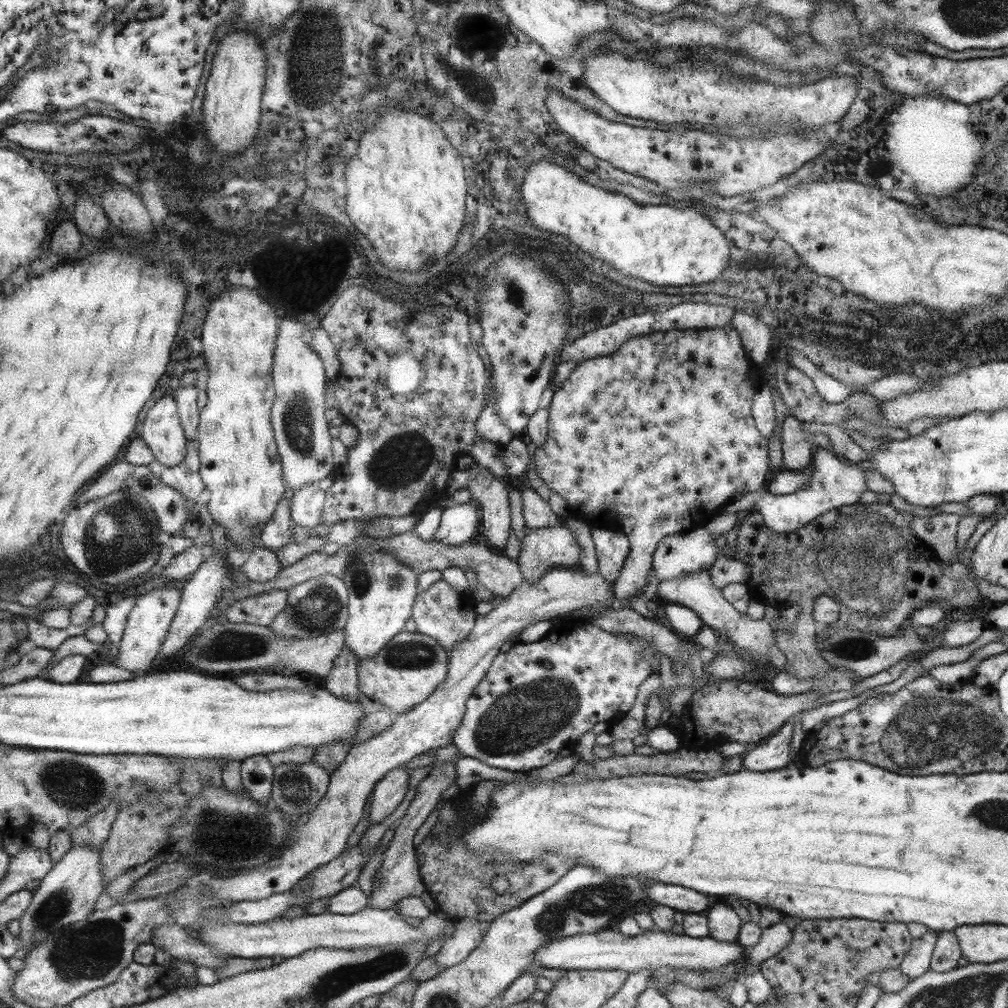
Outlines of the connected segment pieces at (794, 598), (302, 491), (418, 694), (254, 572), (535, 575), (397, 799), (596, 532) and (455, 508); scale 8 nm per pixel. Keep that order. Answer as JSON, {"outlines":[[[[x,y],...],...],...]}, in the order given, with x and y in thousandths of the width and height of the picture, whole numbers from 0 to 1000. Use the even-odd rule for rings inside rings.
{"outlines":[[[[851,498],[832,502],[830,505],[820,507],[816,512],[812,512],[808,518],[790,526],[786,530],[786,536],[784,536],[784,530],[766,528],[764,522],[757,516],[756,509],[749,508],[738,514],[738,518],[732,523],[731,542],[726,555],[744,562],[745,573],[742,575],[741,582],[745,590],[749,590],[752,597],[759,599],[764,608],[771,607],[782,600],[795,601],[792,613],[789,615],[788,628],[786,630],[774,628],[770,633],[771,641],[780,650],[779,668],[794,673],[804,673],[825,663],[812,651],[811,646],[811,637],[818,633],[821,622],[831,620],[834,623],[860,625],[871,631],[883,632],[890,629],[895,617],[906,609],[905,605],[911,605],[927,595],[935,597],[942,607],[948,607],[951,603],[956,605],[960,602],[966,603],[970,599],[974,590],[964,575],[960,563],[951,558],[938,560],[930,555],[927,546],[905,529],[903,520],[907,514],[908,512],[889,506],[885,499]],[[813,591],[823,591],[826,595],[837,598],[837,609],[833,609],[835,618],[819,620],[808,615],[808,600]]],[[[316,479],[294,485],[288,503],[291,520],[305,525],[317,521],[322,496],[323,489],[316,483]]],[[[396,627],[375,647],[375,651],[356,655],[356,687],[380,698],[393,708],[415,700],[439,678],[446,666],[446,648],[428,631],[411,627]]],[[[258,541],[248,547],[248,553],[238,563],[250,577],[268,577],[280,565],[274,548]]],[[[556,522],[546,524],[523,524],[518,534],[518,545],[512,558],[515,561],[516,567],[522,577],[528,581],[534,574],[547,566],[548,562],[558,563],[559,562],[567,562],[574,558],[575,542],[569,532],[568,526]]],[[[397,759],[372,778],[367,796],[367,818],[375,817],[383,809],[391,806],[405,786],[408,763]]],[[[587,523],[593,568],[603,578],[611,578],[625,550],[623,534],[609,523]]],[[[472,499],[449,500],[438,506],[437,522],[431,531],[431,538],[440,542],[454,542],[467,537],[474,526],[477,514]]]]}

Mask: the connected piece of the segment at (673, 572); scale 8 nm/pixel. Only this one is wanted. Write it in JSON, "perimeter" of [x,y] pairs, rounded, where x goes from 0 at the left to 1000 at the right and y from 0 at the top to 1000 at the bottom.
{"perimeter":[[[698,523],[690,524],[680,529],[672,529],[664,531],[654,541],[654,545],[650,548],[649,563],[642,568],[642,578],[647,575],[653,575],[653,578],[659,575],[669,575],[682,569],[692,568],[692,566],[702,566],[708,563],[710,559],[710,536],[702,526]]]}

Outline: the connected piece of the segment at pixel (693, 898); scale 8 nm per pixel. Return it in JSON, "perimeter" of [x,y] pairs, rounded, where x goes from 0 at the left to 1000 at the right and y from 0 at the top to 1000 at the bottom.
{"perimeter":[[[646,875],[642,879],[642,890],[647,897],[653,896],[679,906],[700,906],[704,895],[702,888],[678,879]]]}

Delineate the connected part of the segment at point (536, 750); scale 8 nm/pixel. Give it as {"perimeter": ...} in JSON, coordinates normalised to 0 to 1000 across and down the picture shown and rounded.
{"perimeter":[[[562,614],[559,618],[550,620],[540,634],[527,638],[512,637],[506,646],[499,647],[492,653],[484,665],[482,673],[471,683],[470,688],[463,694],[463,706],[459,716],[452,723],[448,737],[457,750],[473,752],[490,762],[508,766],[524,766],[532,762],[542,761],[550,756],[558,742],[570,737],[577,729],[581,729],[592,716],[611,717],[622,706],[625,706],[626,701],[630,700],[630,694],[633,692],[637,679],[649,667],[654,667],[654,660],[650,643],[646,643],[646,639],[641,635],[636,635],[634,632],[630,632],[630,635],[620,635],[620,633],[614,633],[614,631],[609,631],[602,625],[595,623],[594,620],[585,619],[583,615]]]}

